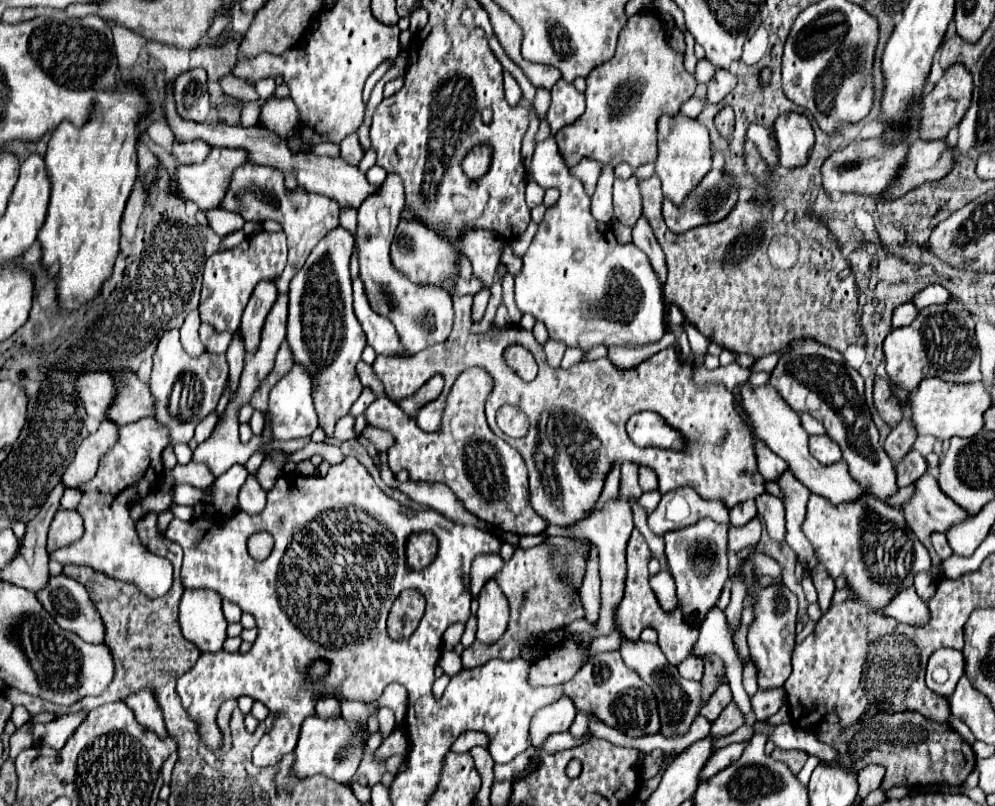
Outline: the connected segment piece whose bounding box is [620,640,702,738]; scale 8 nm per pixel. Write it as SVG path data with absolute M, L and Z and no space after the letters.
M624 640L622 650L620 650L624 662L636 670L640 674L640 678L654 690L656 700L658 700L658 712L660 712L660 734L662 736L682 736L688 732L690 724L694 722L698 710L700 710L700 692L702 692L702 684L694 682L694 680L686 680L678 674L678 670L668 664L666 656L662 654L662 650L656 644L650 642L642 642L642 640Z

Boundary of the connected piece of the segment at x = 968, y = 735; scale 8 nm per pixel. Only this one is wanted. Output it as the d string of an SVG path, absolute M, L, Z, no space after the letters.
M951 715L949 717L949 724L951 728L955 730L957 733L959 733L969 744L972 745L976 741L971 730L960 719Z

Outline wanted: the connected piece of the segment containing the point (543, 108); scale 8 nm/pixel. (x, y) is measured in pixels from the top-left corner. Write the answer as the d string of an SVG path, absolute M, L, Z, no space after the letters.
M536 90L536 98L534 98L534 112L536 112L536 118L542 120L548 112L548 106L550 106L550 92L548 90Z

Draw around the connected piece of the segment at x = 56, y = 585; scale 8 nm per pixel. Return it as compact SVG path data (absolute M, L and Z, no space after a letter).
M64 574L50 576L46 588L36 592L36 598L46 608L46 612L56 620L56 624L60 628L78 634L84 642L92 642L92 644L104 642L104 626L102 626L100 614L96 612L96 608L92 608L92 600L88 598L86 588L82 584L78 584L76 580L72 580Z

